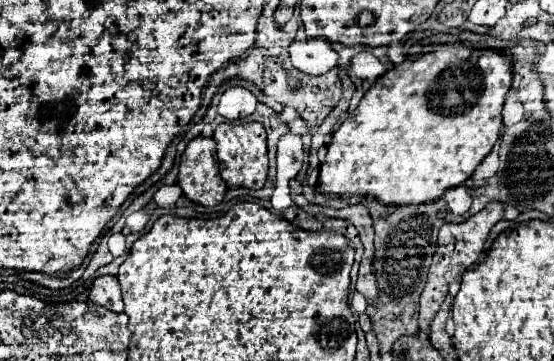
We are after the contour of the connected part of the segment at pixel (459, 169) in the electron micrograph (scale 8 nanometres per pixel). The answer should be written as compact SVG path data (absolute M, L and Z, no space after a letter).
M444 44L420 58L410 56L388 70L364 94L358 108L332 134L326 160L320 166L322 194L374 196L380 204L424 204L440 200L448 188L466 182L476 166L492 152L502 130L502 106L512 86L510 58L498 50L472 50L462 44Z

